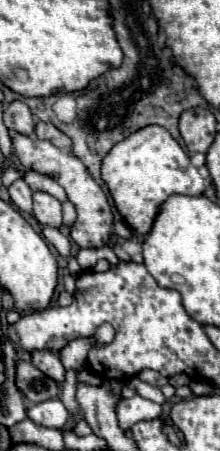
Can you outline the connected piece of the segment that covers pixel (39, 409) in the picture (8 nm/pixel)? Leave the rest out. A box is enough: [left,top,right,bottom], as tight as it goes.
[28,398,70,430]

